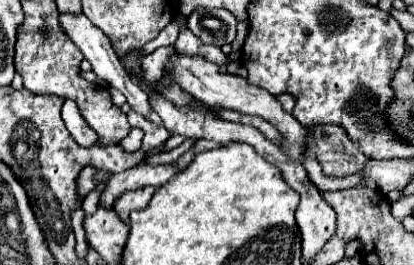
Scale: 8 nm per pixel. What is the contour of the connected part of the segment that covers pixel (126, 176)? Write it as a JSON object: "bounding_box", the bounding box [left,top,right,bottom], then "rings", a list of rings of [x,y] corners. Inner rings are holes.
{"bounding_box":[99,164,177,206],"rings":[[[139,164],[133,166],[121,174],[113,174],[111,180],[107,182],[107,186],[101,190],[101,198],[99,204],[101,206],[113,206],[115,200],[129,190],[137,190],[141,186],[163,186],[177,170],[171,164],[165,166],[147,166],[147,164]]]}

